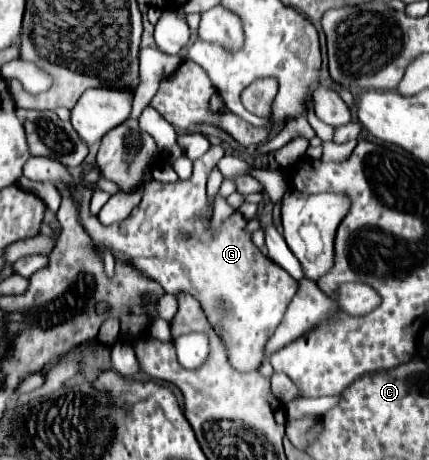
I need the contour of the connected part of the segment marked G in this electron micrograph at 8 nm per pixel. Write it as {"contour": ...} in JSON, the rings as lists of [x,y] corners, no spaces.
{"contour":[[[211,145],[205,155],[194,161],[193,177],[177,183],[145,183],[139,207],[135,207],[121,225],[109,227],[101,225],[87,209],[93,191],[79,185],[79,181],[61,163],[55,163],[55,159],[29,157],[23,175],[31,181],[55,181],[57,185],[65,183],[77,187],[77,199],[81,203],[79,221],[99,251],[109,245],[115,259],[133,263],[143,275],[155,279],[165,293],[191,293],[203,307],[203,313],[221,343],[227,347],[229,363],[237,371],[247,373],[257,371],[265,361],[265,343],[281,323],[299,283],[255,247],[251,233],[245,231],[247,219],[239,211],[229,215],[219,229],[211,227],[209,211],[213,211],[213,203],[207,197],[206,184],[223,155],[225,149],[221,145]]]}

